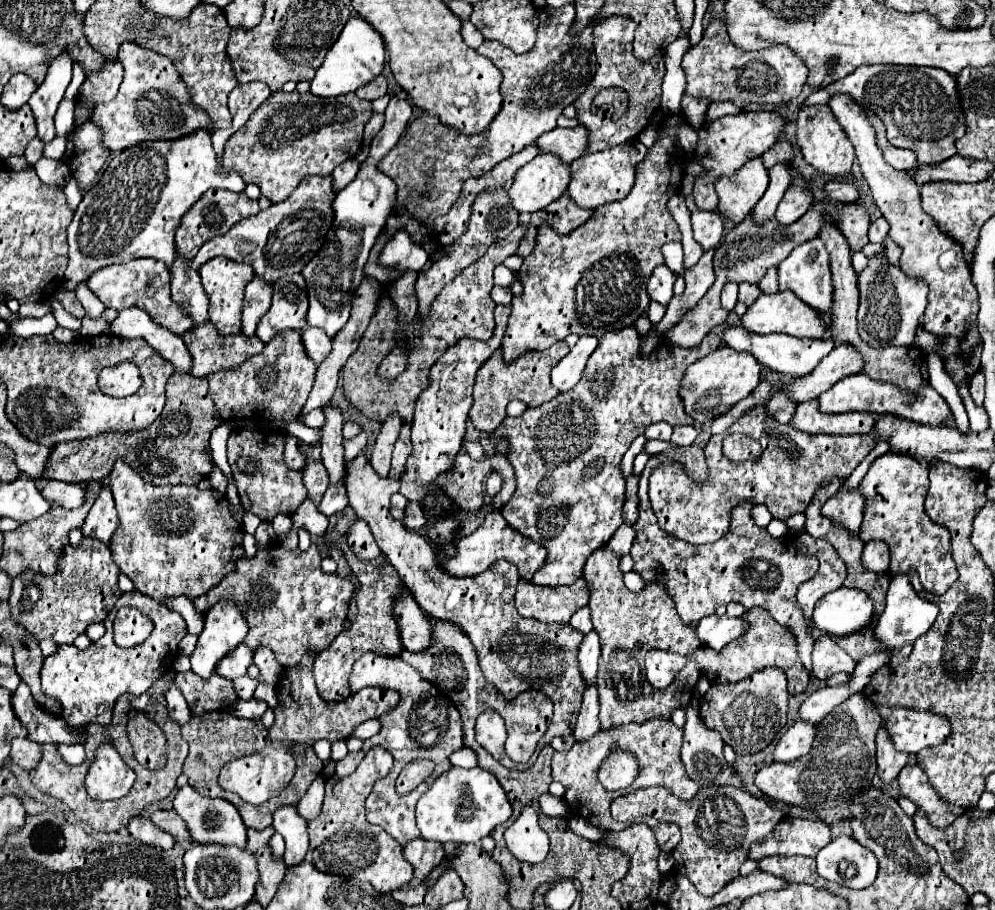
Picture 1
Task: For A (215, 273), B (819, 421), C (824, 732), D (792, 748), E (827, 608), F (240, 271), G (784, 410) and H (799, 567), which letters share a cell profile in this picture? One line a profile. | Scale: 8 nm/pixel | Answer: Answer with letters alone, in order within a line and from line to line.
A F
B
C
D
E
G
H

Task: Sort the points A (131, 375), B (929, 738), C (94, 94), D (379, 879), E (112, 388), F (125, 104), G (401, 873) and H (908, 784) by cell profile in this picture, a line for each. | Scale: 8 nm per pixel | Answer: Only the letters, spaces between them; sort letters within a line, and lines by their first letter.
A E
B
C
D G
F
H

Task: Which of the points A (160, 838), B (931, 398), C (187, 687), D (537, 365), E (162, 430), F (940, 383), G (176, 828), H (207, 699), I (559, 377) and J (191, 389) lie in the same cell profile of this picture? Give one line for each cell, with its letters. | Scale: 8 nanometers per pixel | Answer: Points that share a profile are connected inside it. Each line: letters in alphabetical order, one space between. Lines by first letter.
A
B
C H
D
E J
F
G
I

